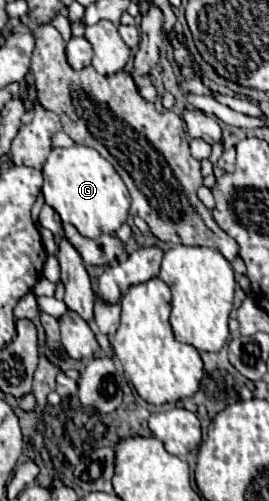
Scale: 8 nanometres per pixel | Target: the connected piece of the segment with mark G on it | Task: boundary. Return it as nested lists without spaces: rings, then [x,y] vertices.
[[[72,145],[68,149],[54,147],[42,169],[44,199],[60,215],[72,223],[84,237],[96,239],[104,233],[114,233],[128,217],[130,193],[116,169],[92,147]]]

